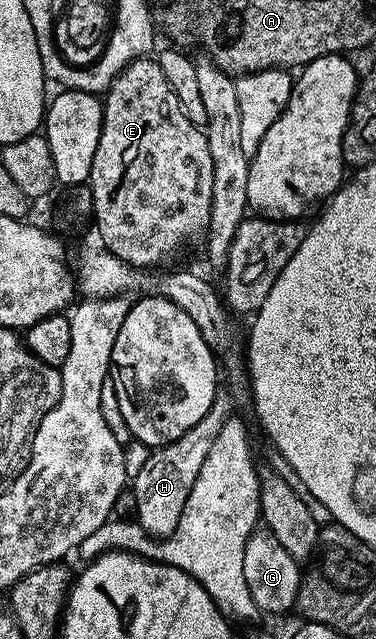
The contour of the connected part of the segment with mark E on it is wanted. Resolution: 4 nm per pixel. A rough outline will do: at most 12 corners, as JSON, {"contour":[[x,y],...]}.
{"contour":[[154,57],[105,91],[89,179],[108,254],[204,233],[213,161]]}

